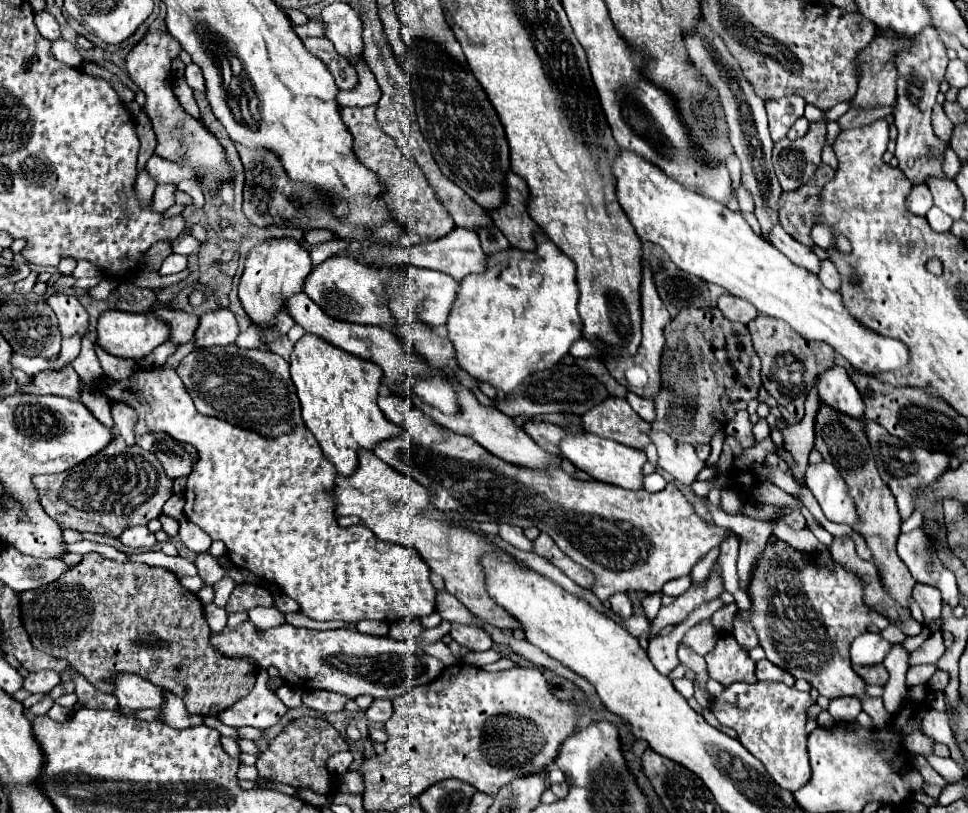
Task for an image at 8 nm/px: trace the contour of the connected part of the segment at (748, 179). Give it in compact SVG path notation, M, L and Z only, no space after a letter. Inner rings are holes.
M701 18L699 24L695 26L693 34L685 38L687 52L693 60L693 64L703 72L703 76L709 80L711 86L719 92L727 124L729 124L729 140L733 144L733 150L741 162L741 184L751 192L755 210L753 214L759 220L761 226L761 236L767 240L767 234L771 232L771 226L779 222L779 194L783 192L779 186L779 180L773 172L771 164L771 136L769 136L769 126L767 126L767 114L765 114L765 102L761 98L755 98L755 92L751 84L745 80L739 64L735 58L729 54L725 42L707 26L707 22Z

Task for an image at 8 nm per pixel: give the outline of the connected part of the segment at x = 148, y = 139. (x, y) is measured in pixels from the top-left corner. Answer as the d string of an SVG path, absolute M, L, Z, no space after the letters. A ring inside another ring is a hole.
M141 112L136 118L136 126L137 135L141 143L137 163L139 172L144 168L146 161L153 155L157 141L150 119L144 112Z

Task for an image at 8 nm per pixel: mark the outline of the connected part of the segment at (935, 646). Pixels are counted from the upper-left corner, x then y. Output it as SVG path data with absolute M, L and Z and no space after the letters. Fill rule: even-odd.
M935 631L923 642L921 648L917 648L915 652L911 652L909 656L909 666L915 666L915 664L925 664L925 662L937 662L941 658L941 654L945 652L945 646L943 646L943 637L941 631Z

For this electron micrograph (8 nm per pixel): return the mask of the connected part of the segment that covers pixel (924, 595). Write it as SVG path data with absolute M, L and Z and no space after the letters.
M917 584L913 588L913 600L919 604L925 618L939 618L939 614L941 614L941 594L939 594L939 590L935 590L933 586Z

